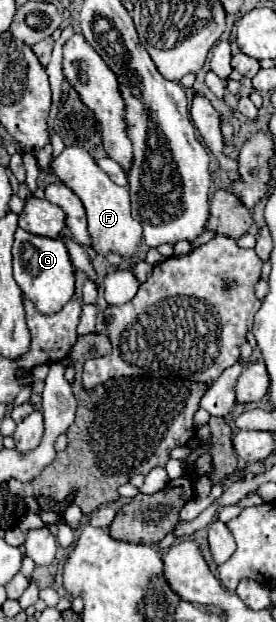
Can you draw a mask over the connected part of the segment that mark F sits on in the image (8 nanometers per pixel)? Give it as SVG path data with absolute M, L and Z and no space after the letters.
M66 147L54 161L52 161L54 175L72 189L78 199L82 201L86 215L88 215L88 231L92 237L94 251L100 255L108 255L110 251L132 257L138 249L138 241L142 237L142 225L130 215L130 199L128 189L116 185L94 161L94 157L80 147Z

